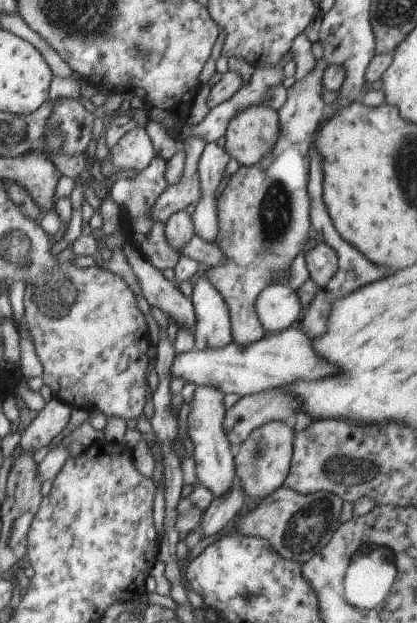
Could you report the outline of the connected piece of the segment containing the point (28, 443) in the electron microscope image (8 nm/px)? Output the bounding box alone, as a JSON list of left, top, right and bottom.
[19,399,72,455]

